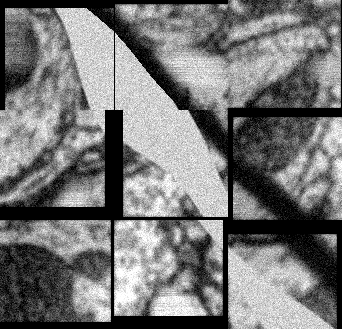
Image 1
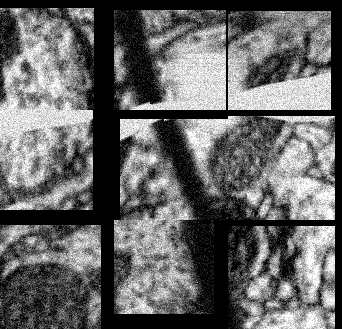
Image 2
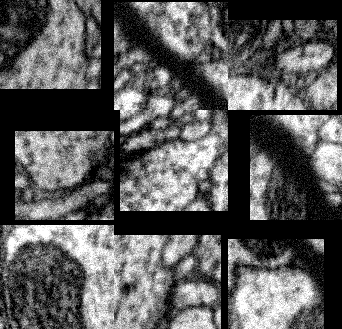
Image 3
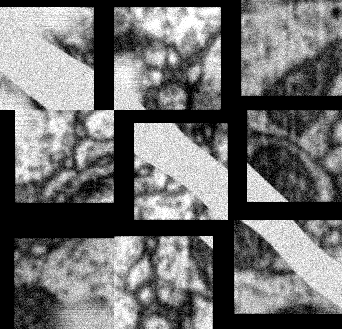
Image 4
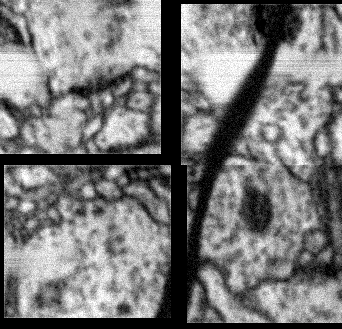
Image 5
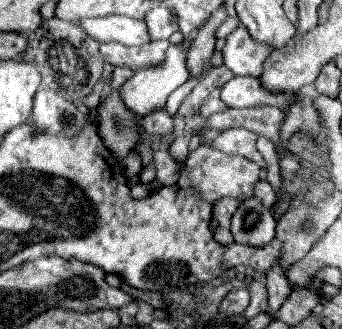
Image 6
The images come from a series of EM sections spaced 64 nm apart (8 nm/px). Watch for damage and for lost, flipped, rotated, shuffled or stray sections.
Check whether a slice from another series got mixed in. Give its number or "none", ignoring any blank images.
6

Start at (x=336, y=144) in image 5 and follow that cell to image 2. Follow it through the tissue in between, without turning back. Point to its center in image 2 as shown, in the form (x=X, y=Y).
(x=295, y=159)

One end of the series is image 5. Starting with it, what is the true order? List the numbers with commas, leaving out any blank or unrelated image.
5, 3, 4, 1, 2

